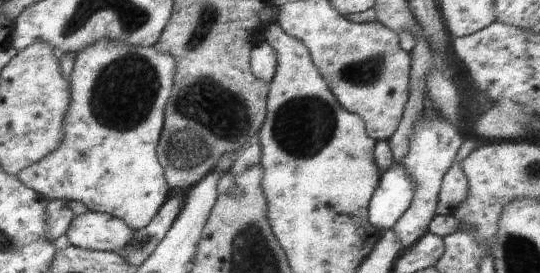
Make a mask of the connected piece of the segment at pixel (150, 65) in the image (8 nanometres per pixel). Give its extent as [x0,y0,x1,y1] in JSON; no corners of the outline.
[17,42,176,231]

